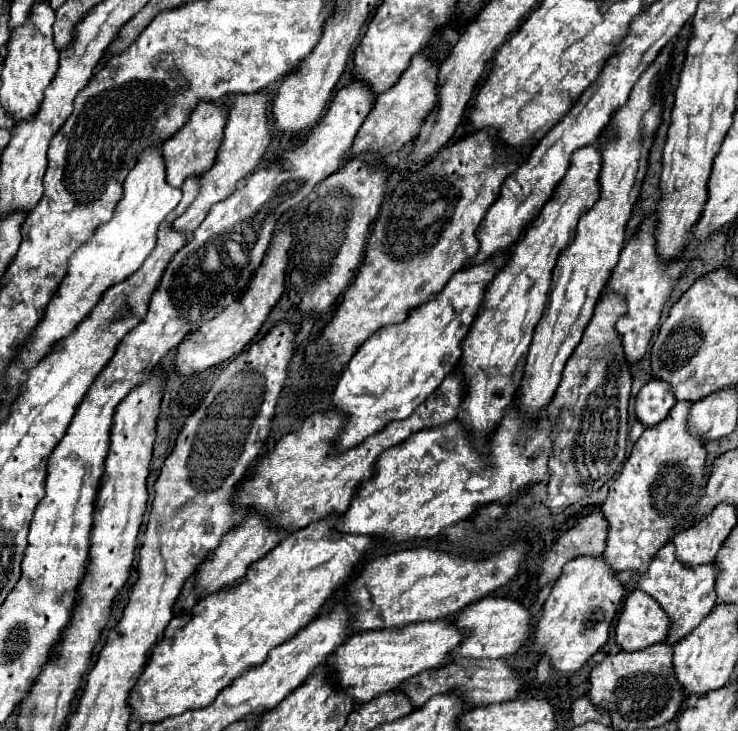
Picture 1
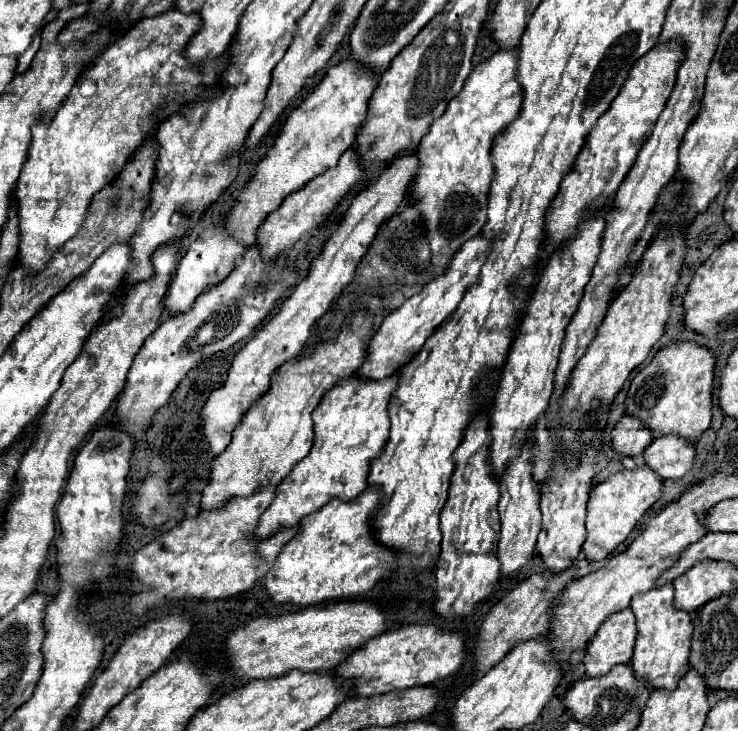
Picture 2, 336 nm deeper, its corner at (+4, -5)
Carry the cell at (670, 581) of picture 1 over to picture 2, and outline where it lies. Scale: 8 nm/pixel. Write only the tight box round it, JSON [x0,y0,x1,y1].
[630,584,692,690]

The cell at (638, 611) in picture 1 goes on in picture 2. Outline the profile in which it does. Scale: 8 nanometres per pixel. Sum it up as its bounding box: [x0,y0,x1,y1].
[586,608,636,676]

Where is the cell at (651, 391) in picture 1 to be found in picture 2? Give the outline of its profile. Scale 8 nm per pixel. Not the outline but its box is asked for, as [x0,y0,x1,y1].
[612,416,652,456]

